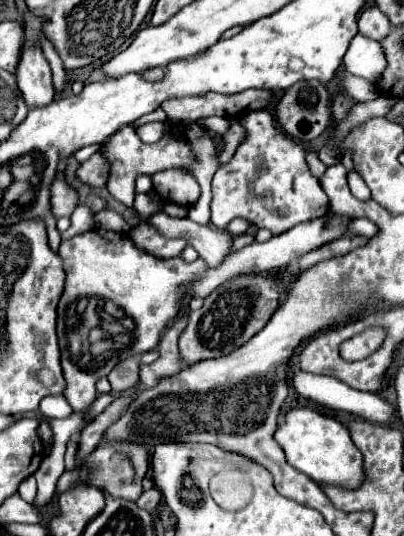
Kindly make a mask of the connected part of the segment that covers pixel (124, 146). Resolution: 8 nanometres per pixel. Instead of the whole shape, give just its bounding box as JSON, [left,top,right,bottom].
[100,127,194,208]

